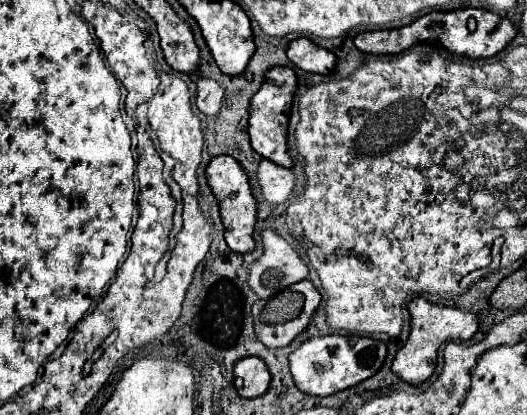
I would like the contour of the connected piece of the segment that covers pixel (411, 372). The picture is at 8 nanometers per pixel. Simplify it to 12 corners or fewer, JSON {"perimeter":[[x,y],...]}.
{"perimeter":[[413,298],[411,332],[391,364],[407,384],[433,374],[439,346],[469,340],[473,312]]}

